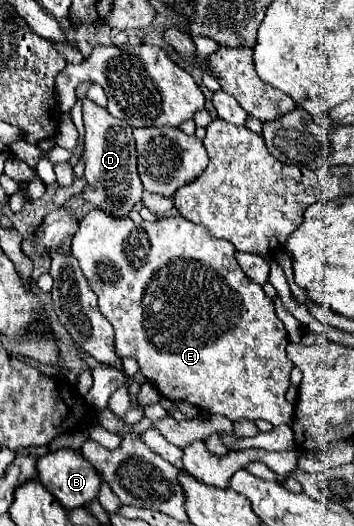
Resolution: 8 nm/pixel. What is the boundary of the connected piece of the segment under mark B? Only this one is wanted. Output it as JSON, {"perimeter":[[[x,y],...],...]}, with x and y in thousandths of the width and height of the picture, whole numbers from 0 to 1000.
{"perimeter":[[[164,854],[164,857],[147,857],[124,869],[113,869],[107,873],[107,911],[124,918],[124,926],[136,926],[136,933],[153,945],[164,945],[164,952],[186,968],[243,964],[260,949],[277,945],[277,933],[288,922],[288,911],[277,903],[277,895],[266,892],[266,884],[249,880],[243,869],[209,854]]]}

